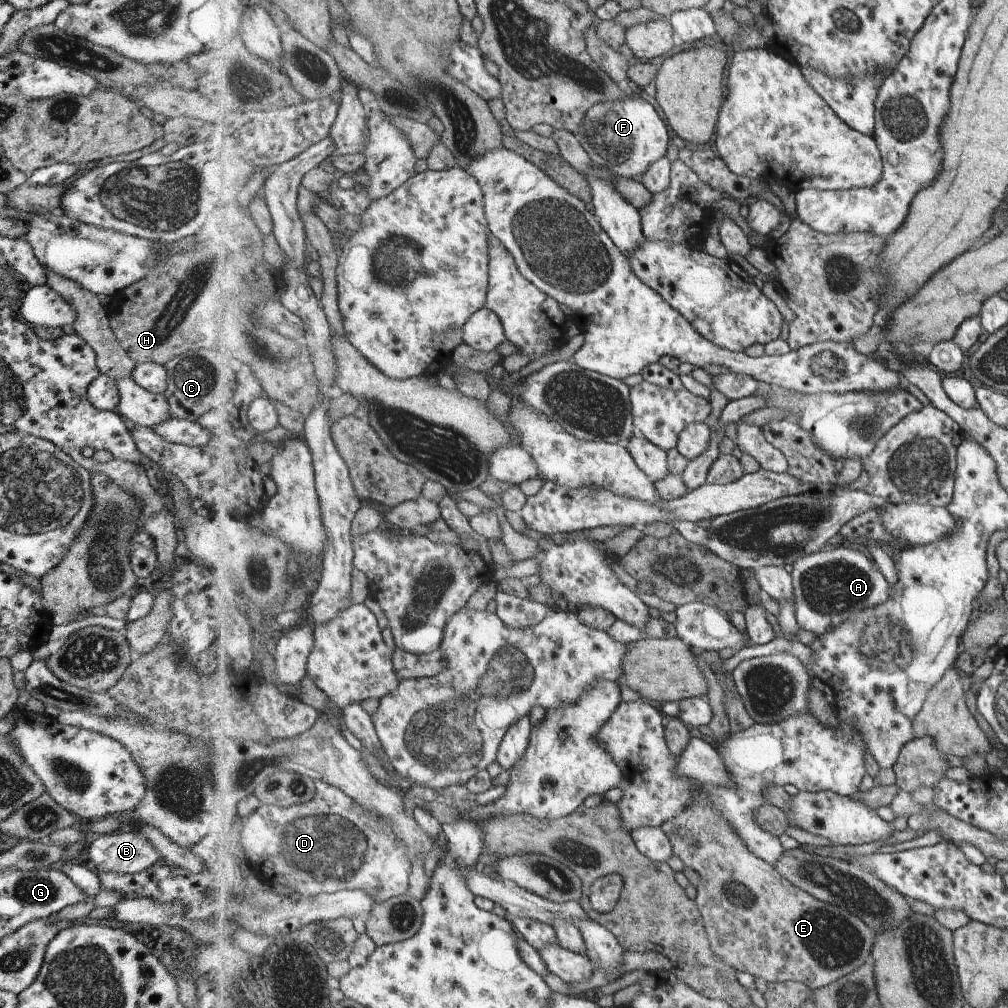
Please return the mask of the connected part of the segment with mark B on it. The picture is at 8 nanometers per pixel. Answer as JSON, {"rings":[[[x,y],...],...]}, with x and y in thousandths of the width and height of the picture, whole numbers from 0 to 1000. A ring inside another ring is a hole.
{"rings":[[[128,820],[92,830],[86,851],[96,864],[120,867],[137,866],[162,854],[152,838],[137,823]]]}

